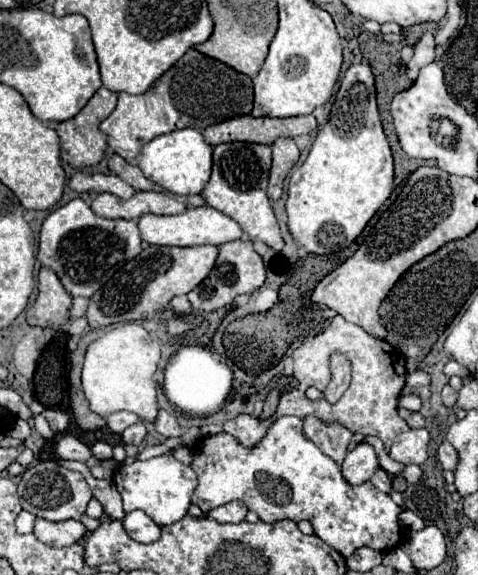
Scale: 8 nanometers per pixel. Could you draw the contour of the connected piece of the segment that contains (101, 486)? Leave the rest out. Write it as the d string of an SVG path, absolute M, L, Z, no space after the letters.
M62 460L62 466L64 466L64 468L78 470L78 472L86 478L88 486L92 488L94 498L102 504L102 508L104 508L104 512L106 512L108 516L112 516L114 520L122 520L122 518L124 518L122 496L120 496L120 492L116 490L116 486L112 484L112 480L96 480L96 478L90 474L90 470L86 468L84 462L66 462L66 460Z

